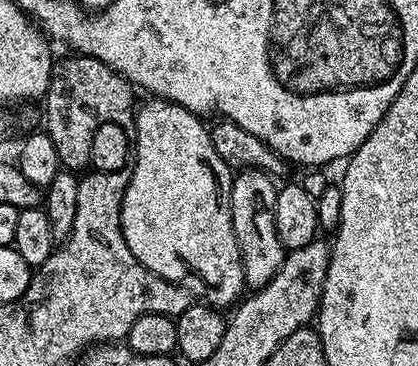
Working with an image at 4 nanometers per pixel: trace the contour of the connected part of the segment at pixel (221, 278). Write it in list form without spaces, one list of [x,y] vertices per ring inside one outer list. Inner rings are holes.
[[[147,97],[144,103],[142,100],[138,104],[133,134],[133,162],[130,164],[132,179],[128,183],[128,188],[125,189],[124,201],[120,209],[120,227],[124,233],[125,245],[129,247],[135,260],[143,265],[147,271],[153,272],[153,274],[161,279],[167,279],[171,283],[180,285],[186,284],[188,282],[186,279],[200,279],[204,283],[204,296],[202,295],[202,298],[210,306],[216,309],[231,309],[240,302],[241,296],[245,291],[245,273],[239,260],[239,246],[237,245],[237,237],[233,233],[233,217],[231,216],[231,180],[233,178],[233,169],[224,161],[221,153],[217,153],[217,149],[211,140],[208,124],[205,125],[203,123],[206,122],[200,116],[195,115],[181,105],[171,103],[168,99]]]

